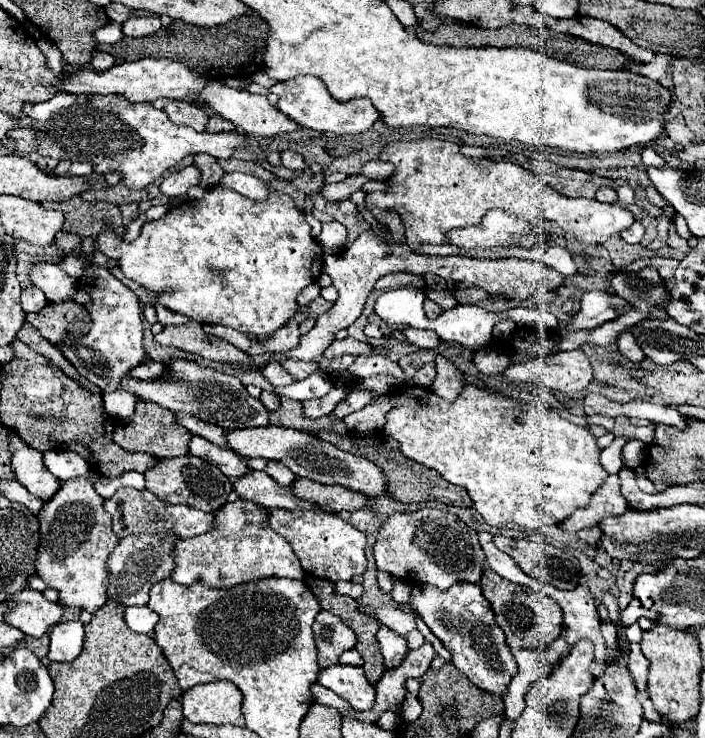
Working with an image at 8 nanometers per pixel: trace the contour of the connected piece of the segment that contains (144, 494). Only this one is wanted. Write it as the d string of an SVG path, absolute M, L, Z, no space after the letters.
M121 489L121 491L117 491L117 495L113 495L111 499L105 501L105 511L113 517L113 531L121 539L127 535L139 535L141 531L143 533L159 533L159 535L173 531L177 537L187 539L187 537L195 537L195 535L207 533L213 527L217 527L213 513L205 513L205 511L199 511L199 509L189 507L189 505L163 503L159 497L155 497L147 489L141 489L141 491Z

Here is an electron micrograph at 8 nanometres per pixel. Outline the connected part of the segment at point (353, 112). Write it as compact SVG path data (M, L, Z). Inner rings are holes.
M309 75L295 77L295 79L273 85L269 91L279 95L279 105L277 105L279 111L307 129L329 131L337 135L355 135L355 133L369 131L369 127L379 119L379 111L373 107L373 103L369 103L369 99L361 97L349 103L341 103L329 95L327 87L317 77L309 77Z

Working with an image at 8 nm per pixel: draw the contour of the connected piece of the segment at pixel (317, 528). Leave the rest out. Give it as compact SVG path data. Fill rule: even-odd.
M269 509L267 521L275 533L285 537L301 561L305 573L317 579L329 581L351 581L353 575L363 575L367 569L365 559L365 535L349 525L345 519L335 513L325 513L317 509L309 511L285 511L285 509Z

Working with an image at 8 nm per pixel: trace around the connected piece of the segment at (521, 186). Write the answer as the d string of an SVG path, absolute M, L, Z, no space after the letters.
M441 139L387 143L379 159L393 163L395 171L385 181L385 191L373 191L365 197L365 209L397 211L405 223L405 243L417 253L425 243L449 243L449 231L475 225L489 209L503 209L511 215L537 223L553 221L561 231L565 231L565 235L547 239L547 245L565 247L573 257L585 259L597 257L597 247L601 243L605 243L613 233L621 233L635 221L631 211L617 203L611 205L597 199L561 197L559 191L545 187L531 171L525 171L515 163L467 157L461 153L461 145Z

